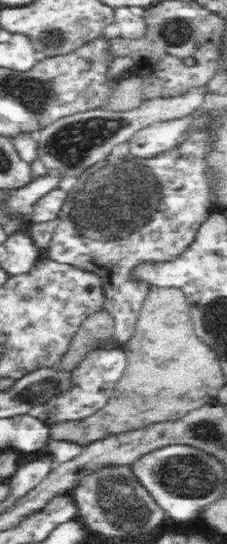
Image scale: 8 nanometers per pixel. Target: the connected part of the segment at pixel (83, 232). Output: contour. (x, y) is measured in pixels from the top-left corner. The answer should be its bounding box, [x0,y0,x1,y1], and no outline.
[48,132,209,342]

